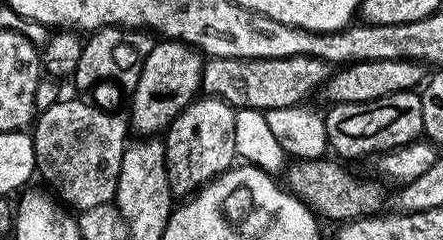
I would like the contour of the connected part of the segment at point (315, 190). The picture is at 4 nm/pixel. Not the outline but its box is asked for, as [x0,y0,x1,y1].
[284,156,387,224]

